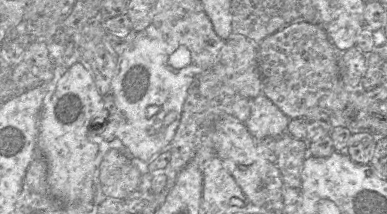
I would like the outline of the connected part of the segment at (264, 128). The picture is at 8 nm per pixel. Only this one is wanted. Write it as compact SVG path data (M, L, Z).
M261 93L250 100L250 116L244 124L255 139L278 138L286 133L289 120Z

